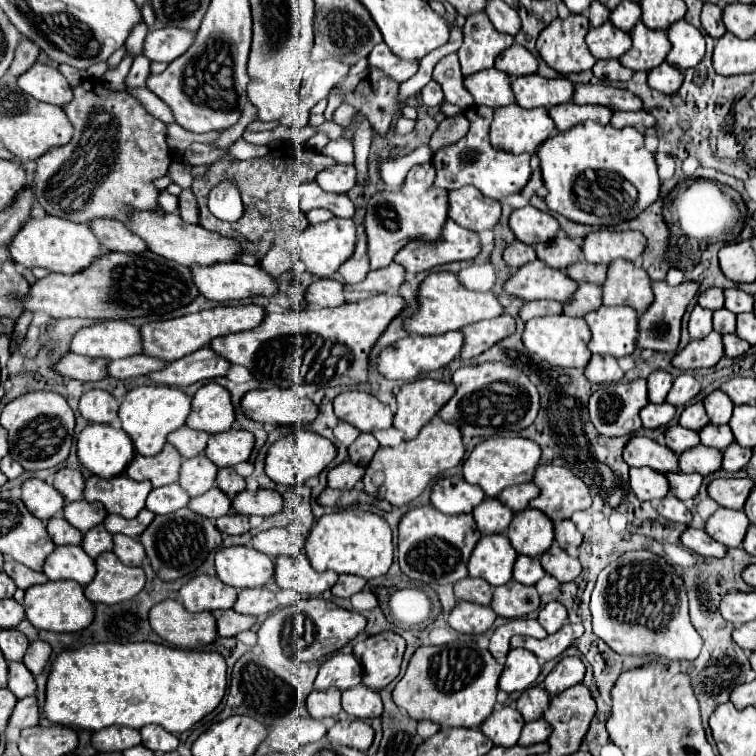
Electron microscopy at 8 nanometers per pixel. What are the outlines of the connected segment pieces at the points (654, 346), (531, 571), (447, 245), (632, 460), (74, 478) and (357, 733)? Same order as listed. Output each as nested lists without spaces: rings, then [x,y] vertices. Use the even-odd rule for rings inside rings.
[[[654,281],[652,289],[654,289],[656,299],[650,305],[650,309],[640,315],[640,323],[638,323],[638,329],[640,329],[638,347],[640,349],[652,349],[652,351],[664,351],[664,353],[672,351],[674,353],[678,349],[678,341],[680,341],[680,323],[682,323],[682,317],[686,313],[688,303],[698,293],[700,283],[686,281],[686,283],[678,285],[678,287],[672,287],[666,281]]]
[[[518,557],[514,563],[514,579],[524,585],[536,585],[546,571],[540,565],[538,557]]]
[[[452,219],[444,225],[444,235],[436,243],[426,241],[410,241],[398,255],[396,263],[404,265],[410,275],[428,271],[436,265],[452,263],[452,261],[470,261],[480,253],[480,239],[474,231],[462,229]]]
[[[632,437],[624,449],[624,461],[630,467],[650,467],[664,475],[678,471],[678,455],[648,437]]]
[[[62,467],[54,473],[54,487],[64,495],[66,501],[80,501],[84,491],[84,477],[80,469]]]
[[[360,719],[338,721],[332,729],[328,729],[326,737],[332,743],[354,747],[358,751],[368,751],[368,747],[372,745],[372,739],[374,739],[374,729]]]

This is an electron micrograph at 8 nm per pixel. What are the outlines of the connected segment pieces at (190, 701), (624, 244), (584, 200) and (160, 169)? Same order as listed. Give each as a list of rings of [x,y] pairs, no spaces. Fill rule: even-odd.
[[[101,642],[84,645],[74,651],[64,651],[56,657],[48,677],[44,713],[56,725],[80,727],[90,731],[100,731],[112,725],[142,729],[144,725],[154,723],[162,725],[170,733],[182,733],[220,705],[226,687],[226,663],[220,653],[184,651],[153,642],[130,642],[128,645]]]
[[[598,229],[584,239],[584,259],[588,263],[610,265],[616,259],[636,261],[646,249],[646,237],[638,231]]]
[[[586,121],[546,139],[538,147],[538,157],[548,189],[548,209],[574,223],[594,227],[618,225],[634,219],[660,195],[662,181],[654,153],[644,147],[644,133],[634,127],[616,129]]]
[[[86,79],[74,87],[74,99],[64,107],[64,113],[74,125],[72,141],[42,155],[36,161],[34,171],[34,197],[46,209],[46,213],[74,223],[90,223],[94,219],[118,219],[128,223],[128,215],[134,209],[162,213],[158,205],[160,189],[154,187],[154,179],[164,177],[170,163],[174,161],[174,155],[166,145],[166,125],[152,117],[128,91],[112,93],[104,85],[100,89],[100,83],[94,79]]]

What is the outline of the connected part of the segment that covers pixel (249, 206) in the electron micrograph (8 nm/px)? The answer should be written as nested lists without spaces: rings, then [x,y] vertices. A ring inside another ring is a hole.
[[[314,153],[314,159],[310,161],[310,167],[302,167],[300,163],[292,163],[292,161],[284,161],[278,157],[260,157],[260,159],[250,159],[250,161],[216,161],[208,175],[204,179],[194,179],[192,183],[192,191],[196,191],[196,199],[200,205],[200,225],[204,229],[216,231],[224,237],[232,237],[238,243],[242,243],[242,263],[248,265],[256,265],[258,259],[270,249],[274,237],[278,235],[278,231],[284,229],[292,229],[294,233],[298,231],[306,231],[308,227],[308,219],[304,215],[304,211],[294,203],[294,189],[300,183],[308,183],[315,181],[316,176],[322,169],[332,167],[334,159]],[[222,181],[234,181],[240,187],[240,195],[246,203],[246,215],[236,221],[236,223],[228,223],[228,221],[220,221],[218,217],[210,215],[208,211],[208,193],[212,187],[216,187]]]

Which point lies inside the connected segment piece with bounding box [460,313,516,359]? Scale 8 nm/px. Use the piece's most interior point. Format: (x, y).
(479, 337)

